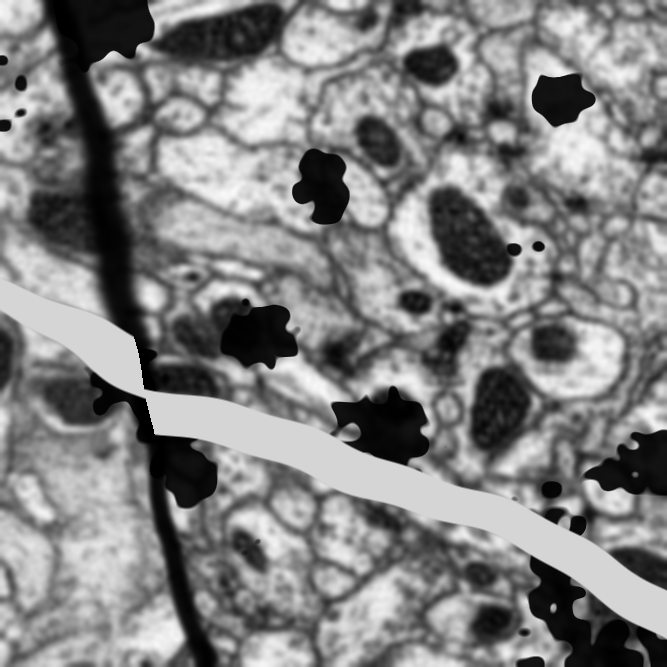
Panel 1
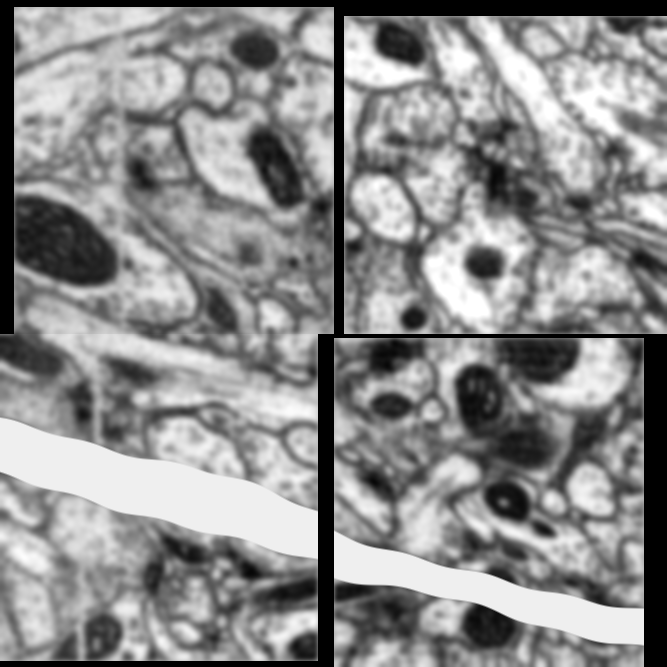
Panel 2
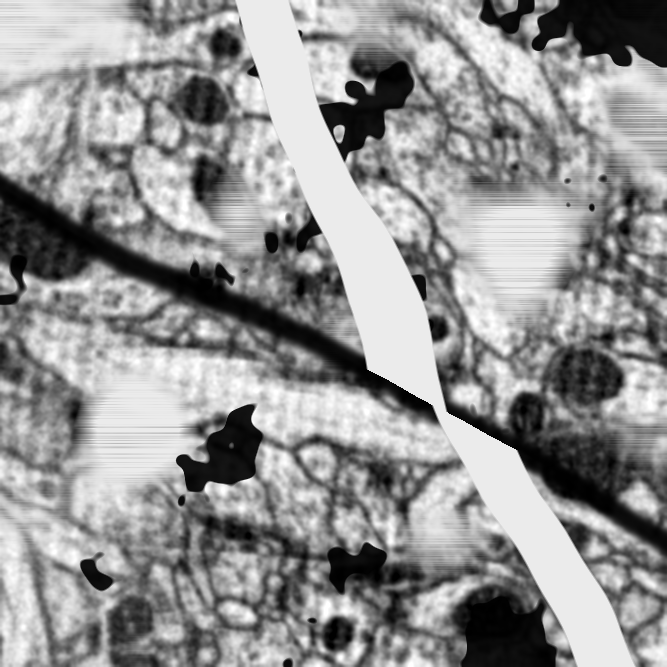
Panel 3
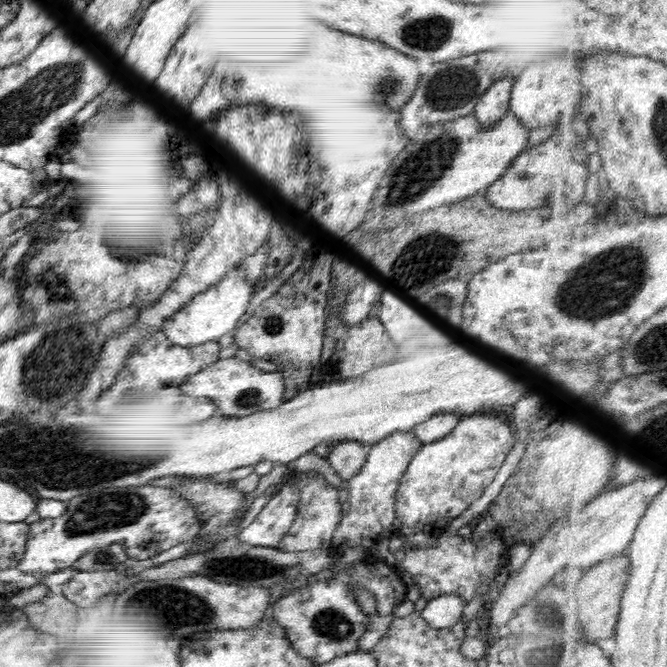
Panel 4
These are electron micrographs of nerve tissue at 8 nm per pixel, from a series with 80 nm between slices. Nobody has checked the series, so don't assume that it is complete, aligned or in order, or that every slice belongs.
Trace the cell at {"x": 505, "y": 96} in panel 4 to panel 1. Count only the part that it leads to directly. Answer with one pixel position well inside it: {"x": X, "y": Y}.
{"x": 183, "y": 115}

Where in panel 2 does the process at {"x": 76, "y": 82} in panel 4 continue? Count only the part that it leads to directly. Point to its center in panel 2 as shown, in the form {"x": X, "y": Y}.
{"x": 616, "y": 100}

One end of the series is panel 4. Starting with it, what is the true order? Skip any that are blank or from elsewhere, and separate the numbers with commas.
4, 3, 2, 1

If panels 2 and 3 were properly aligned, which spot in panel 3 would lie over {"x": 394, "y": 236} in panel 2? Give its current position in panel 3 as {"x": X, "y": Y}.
{"x": 408, "y": 242}

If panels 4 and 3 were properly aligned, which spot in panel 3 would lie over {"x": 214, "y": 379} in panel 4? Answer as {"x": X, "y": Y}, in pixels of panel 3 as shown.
{"x": 479, "y": 398}

